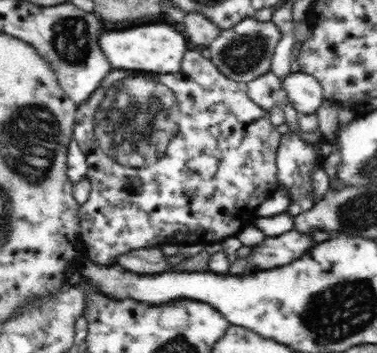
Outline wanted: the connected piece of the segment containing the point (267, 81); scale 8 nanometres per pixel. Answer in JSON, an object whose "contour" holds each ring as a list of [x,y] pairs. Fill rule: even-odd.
{"contour":[[[273,72],[251,80],[247,85],[249,97],[264,110],[269,111],[279,103],[285,102],[286,95],[282,89],[281,79]]]}

